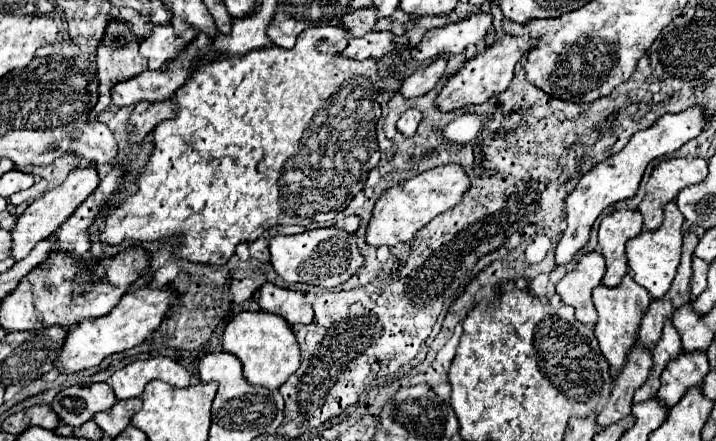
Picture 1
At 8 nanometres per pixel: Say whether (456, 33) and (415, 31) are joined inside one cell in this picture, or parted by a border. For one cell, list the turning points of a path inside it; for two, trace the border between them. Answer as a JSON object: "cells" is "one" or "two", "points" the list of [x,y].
{"cells":"two","points":[[412,47],[417,47],[419,42],[422,42],[423,36],[432,29],[444,28],[449,24],[458,24],[464,19]]}

